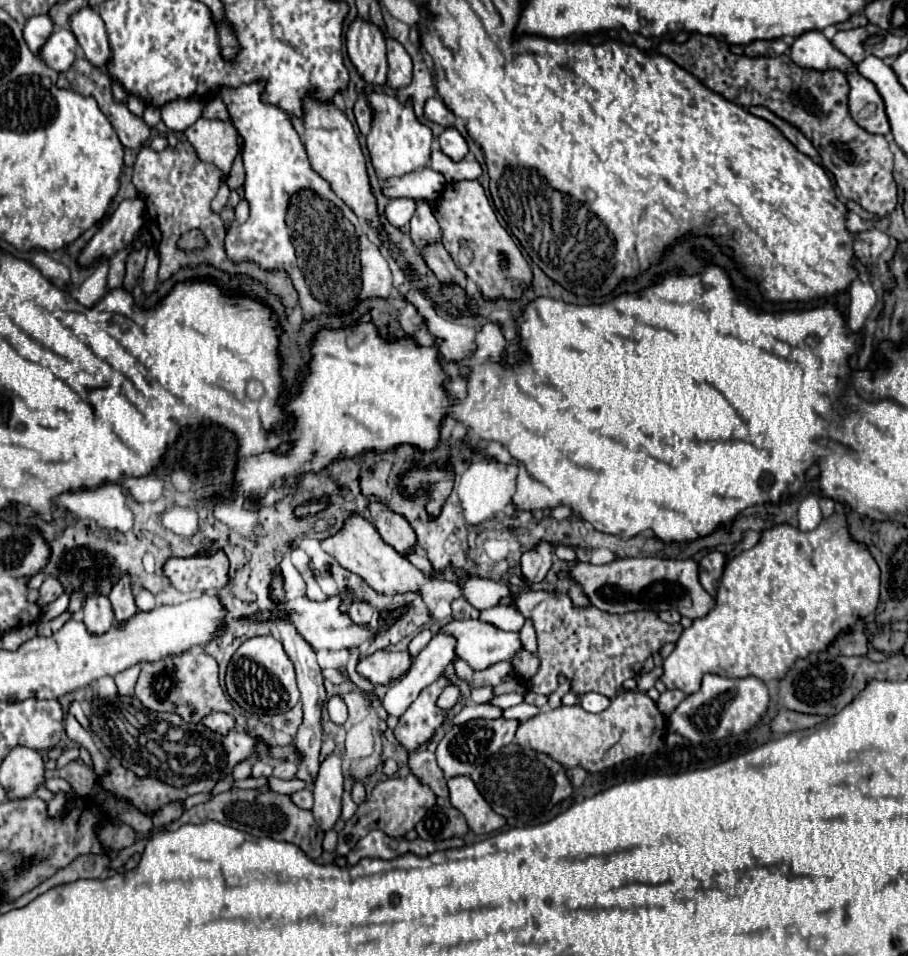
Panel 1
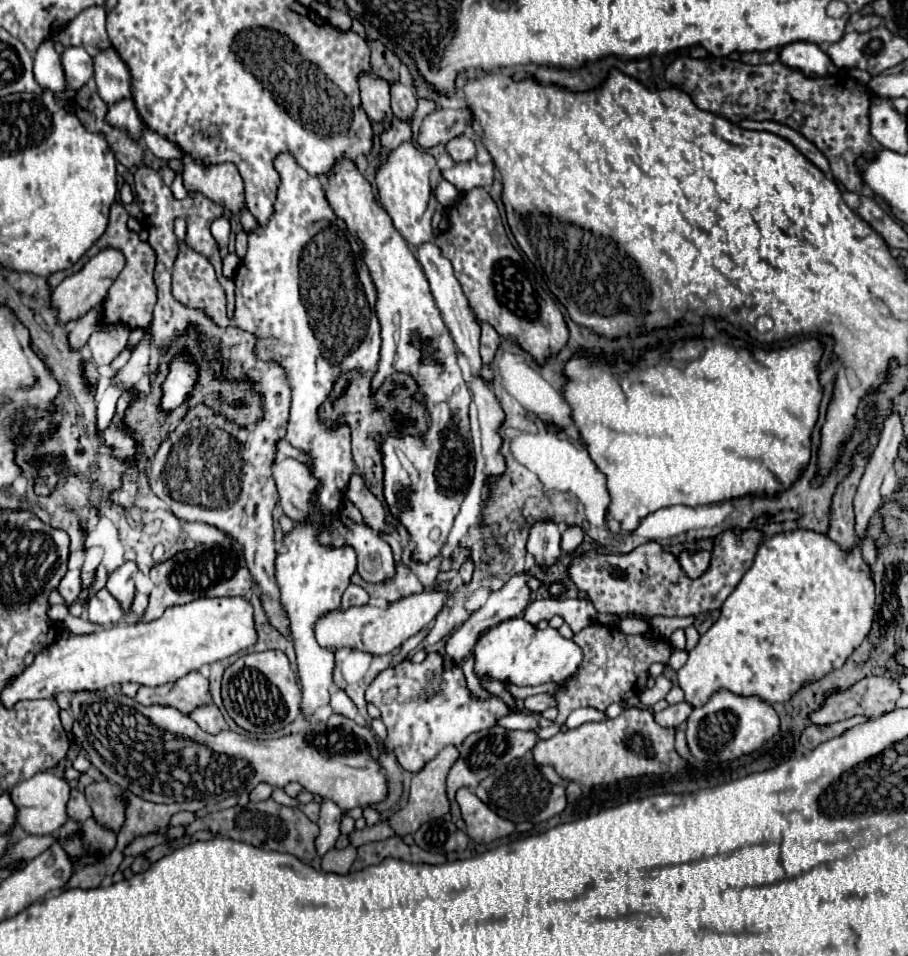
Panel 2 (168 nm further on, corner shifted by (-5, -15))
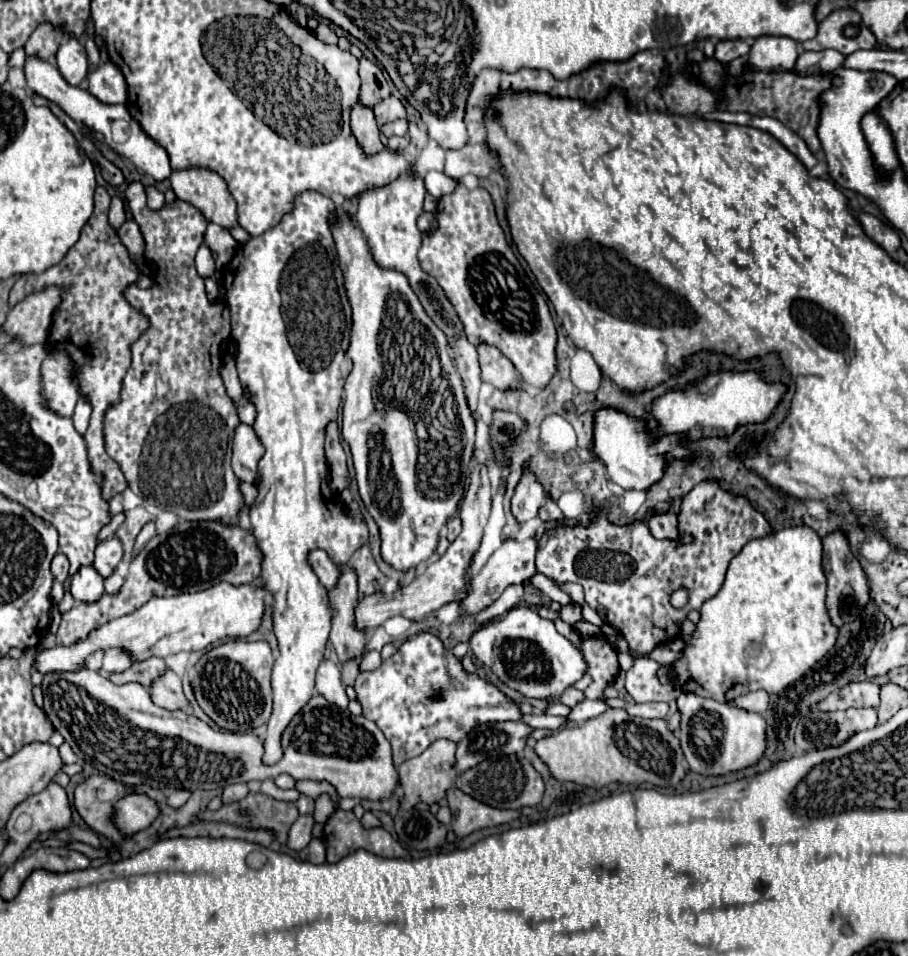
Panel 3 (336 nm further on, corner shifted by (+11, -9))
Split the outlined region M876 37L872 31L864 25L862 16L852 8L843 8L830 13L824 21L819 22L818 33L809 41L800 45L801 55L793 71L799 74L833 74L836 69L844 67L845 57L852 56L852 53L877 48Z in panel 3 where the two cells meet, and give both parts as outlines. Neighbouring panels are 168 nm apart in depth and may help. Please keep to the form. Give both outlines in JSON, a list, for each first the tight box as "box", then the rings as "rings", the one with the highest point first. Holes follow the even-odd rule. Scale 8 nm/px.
[{"box":[800,8,877,57],"rings":[[[843,8],[830,13],[819,22],[818,33],[800,45],[800,51],[820,52],[835,49],[844,57],[852,53],[877,48],[876,37],[864,25],[862,16],[852,8]]]},{"box":[793,49,844,75],"rings":[[[826,49],[820,52],[801,51],[793,71],[804,75],[819,73],[832,75],[836,69],[844,67],[844,63],[844,55],[835,49]]]}]

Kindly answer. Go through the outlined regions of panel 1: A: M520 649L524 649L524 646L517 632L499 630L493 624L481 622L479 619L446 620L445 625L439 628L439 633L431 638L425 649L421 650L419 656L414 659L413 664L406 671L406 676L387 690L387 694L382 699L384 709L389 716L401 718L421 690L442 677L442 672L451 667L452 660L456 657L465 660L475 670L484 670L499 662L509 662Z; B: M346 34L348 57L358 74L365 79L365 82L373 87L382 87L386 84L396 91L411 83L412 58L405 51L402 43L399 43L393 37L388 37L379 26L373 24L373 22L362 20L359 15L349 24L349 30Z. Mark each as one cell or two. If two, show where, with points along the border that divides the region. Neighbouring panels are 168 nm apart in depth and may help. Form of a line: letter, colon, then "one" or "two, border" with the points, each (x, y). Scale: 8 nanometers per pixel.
A: two, border (439, 633), (448, 633), (453, 638), (456, 656)
B: two, border (387, 36), (385, 38), (385, 56), (387, 60), (386, 83)

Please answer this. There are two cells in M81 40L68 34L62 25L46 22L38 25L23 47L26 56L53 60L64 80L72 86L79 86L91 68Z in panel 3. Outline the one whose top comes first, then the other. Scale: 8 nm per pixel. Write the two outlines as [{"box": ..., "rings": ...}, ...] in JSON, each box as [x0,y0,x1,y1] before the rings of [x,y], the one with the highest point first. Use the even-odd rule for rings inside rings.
[{"box":[23,23,69,61],"rings":[[[42,23],[32,32],[32,36],[23,46],[26,56],[37,56],[41,59],[52,61],[60,43],[65,37],[69,37],[68,31],[62,25]]]},{"box":[53,35,91,86],"rings":[[[71,35],[65,37],[53,59],[64,80],[72,86],[79,86],[91,68],[81,40]]]}]

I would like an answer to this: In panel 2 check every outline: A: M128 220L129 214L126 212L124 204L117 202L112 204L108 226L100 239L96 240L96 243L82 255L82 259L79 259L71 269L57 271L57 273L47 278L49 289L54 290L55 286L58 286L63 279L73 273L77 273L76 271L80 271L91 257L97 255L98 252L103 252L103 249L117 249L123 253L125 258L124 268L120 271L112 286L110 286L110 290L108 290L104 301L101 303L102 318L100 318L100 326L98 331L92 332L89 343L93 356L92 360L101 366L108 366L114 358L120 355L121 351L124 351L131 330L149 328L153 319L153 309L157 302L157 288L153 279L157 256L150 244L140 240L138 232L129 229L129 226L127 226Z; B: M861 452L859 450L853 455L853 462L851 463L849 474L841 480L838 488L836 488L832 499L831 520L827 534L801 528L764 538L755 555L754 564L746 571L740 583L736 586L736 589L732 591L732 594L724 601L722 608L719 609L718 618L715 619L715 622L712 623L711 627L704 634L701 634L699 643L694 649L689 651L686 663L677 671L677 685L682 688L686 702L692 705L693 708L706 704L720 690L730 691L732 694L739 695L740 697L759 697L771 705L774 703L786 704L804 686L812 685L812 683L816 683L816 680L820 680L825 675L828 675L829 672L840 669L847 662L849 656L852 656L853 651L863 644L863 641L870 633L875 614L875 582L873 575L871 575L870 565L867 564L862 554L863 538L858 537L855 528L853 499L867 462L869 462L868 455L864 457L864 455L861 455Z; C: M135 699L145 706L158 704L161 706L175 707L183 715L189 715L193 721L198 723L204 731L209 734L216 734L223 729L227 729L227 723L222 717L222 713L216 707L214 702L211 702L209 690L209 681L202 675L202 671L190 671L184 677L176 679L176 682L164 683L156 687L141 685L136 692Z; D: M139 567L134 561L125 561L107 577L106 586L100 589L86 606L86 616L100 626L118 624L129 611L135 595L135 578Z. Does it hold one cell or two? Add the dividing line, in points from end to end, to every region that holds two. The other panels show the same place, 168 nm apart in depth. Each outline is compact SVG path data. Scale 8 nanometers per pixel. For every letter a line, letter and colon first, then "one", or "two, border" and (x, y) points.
A: two, border (100, 324), (120, 322), (130, 330)
B: two, border (827, 534), (845, 551), (850, 551), (857, 544), (861, 543)
C: two, border (210, 702), (206, 701), (202, 705), (198, 705), (188, 714)
D: two, border (105, 587), (115, 599), (125, 611)

